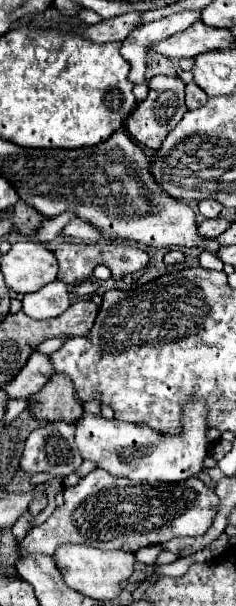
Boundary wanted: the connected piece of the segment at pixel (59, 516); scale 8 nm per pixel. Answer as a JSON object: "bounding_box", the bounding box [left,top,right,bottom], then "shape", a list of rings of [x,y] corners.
{"bounding_box":[16,468,220,556],"shape":[[[96,468],[86,478],[82,478],[80,484],[66,488],[64,504],[56,508],[44,524],[34,526],[22,540],[16,540],[16,548],[26,554],[38,552],[48,556],[52,556],[60,544],[86,544],[102,550],[118,548],[124,552],[138,552],[144,546],[154,546],[170,538],[202,536],[210,528],[214,516],[218,514],[218,506],[220,498],[216,496],[214,488],[206,486],[198,478],[188,478],[172,484],[148,484],[148,482],[130,482],[128,478],[114,478],[106,474],[106,470]]]}

